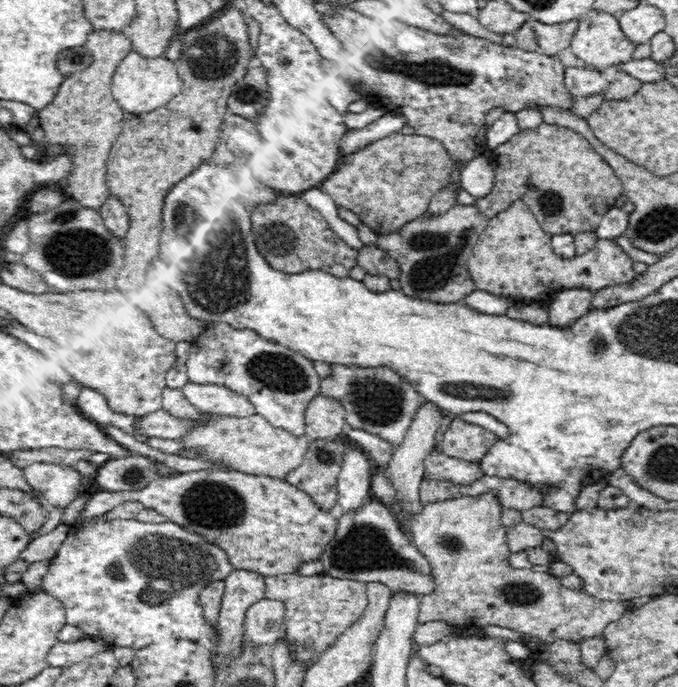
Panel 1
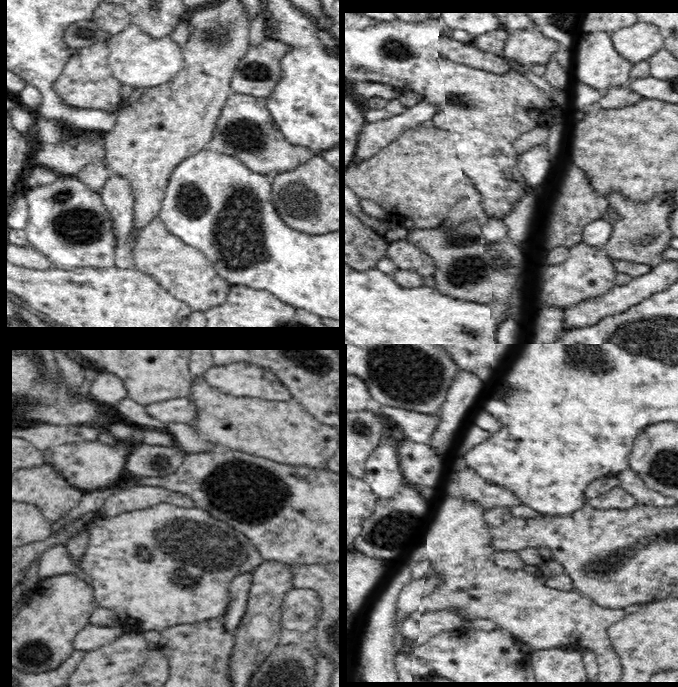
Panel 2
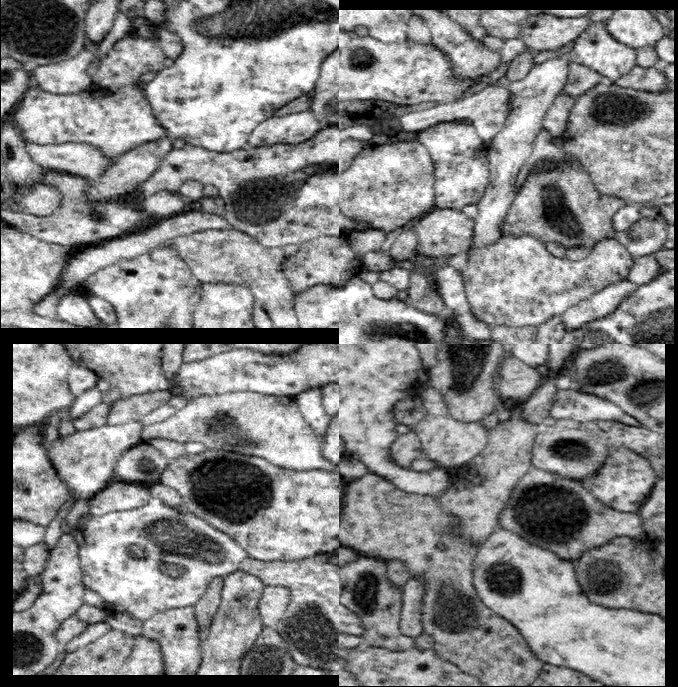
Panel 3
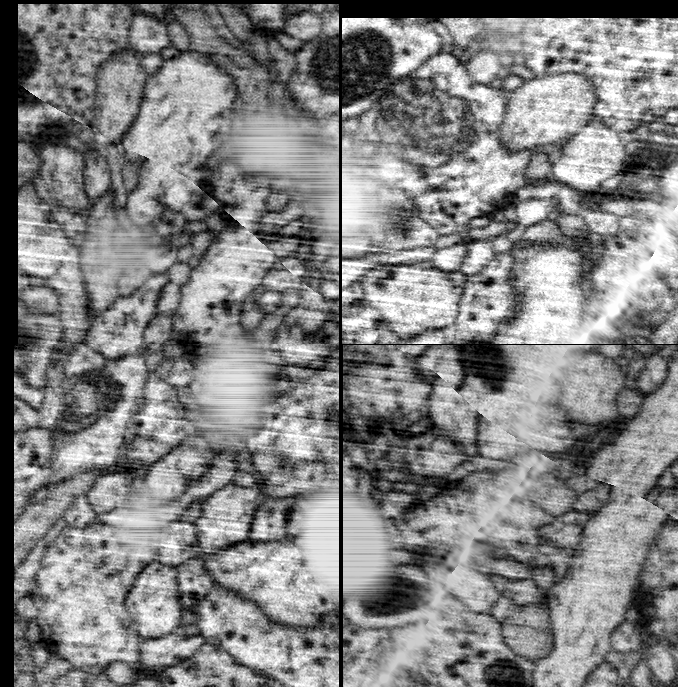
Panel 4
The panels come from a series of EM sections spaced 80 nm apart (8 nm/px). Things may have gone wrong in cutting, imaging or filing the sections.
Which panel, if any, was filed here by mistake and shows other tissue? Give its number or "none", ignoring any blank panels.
4

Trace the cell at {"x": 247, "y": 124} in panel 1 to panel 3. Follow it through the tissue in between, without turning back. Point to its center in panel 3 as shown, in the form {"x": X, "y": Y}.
{"x": 559, "y": 515}

